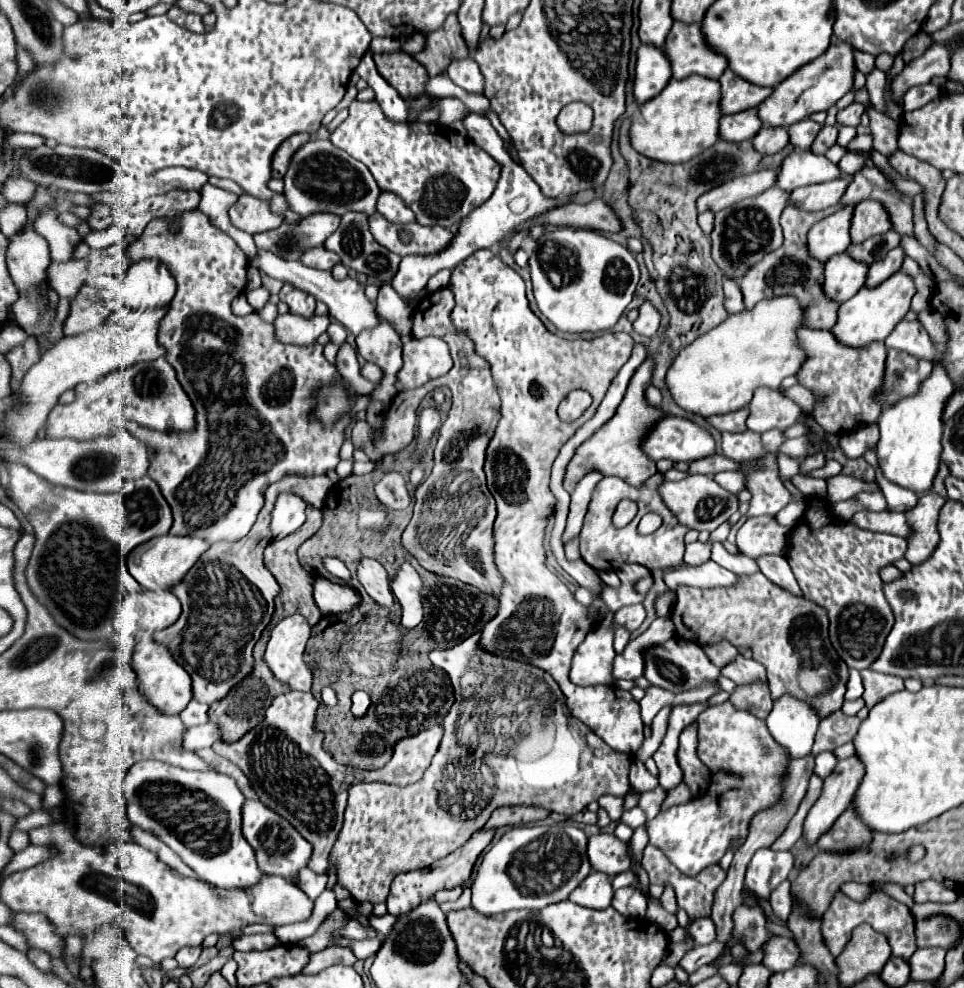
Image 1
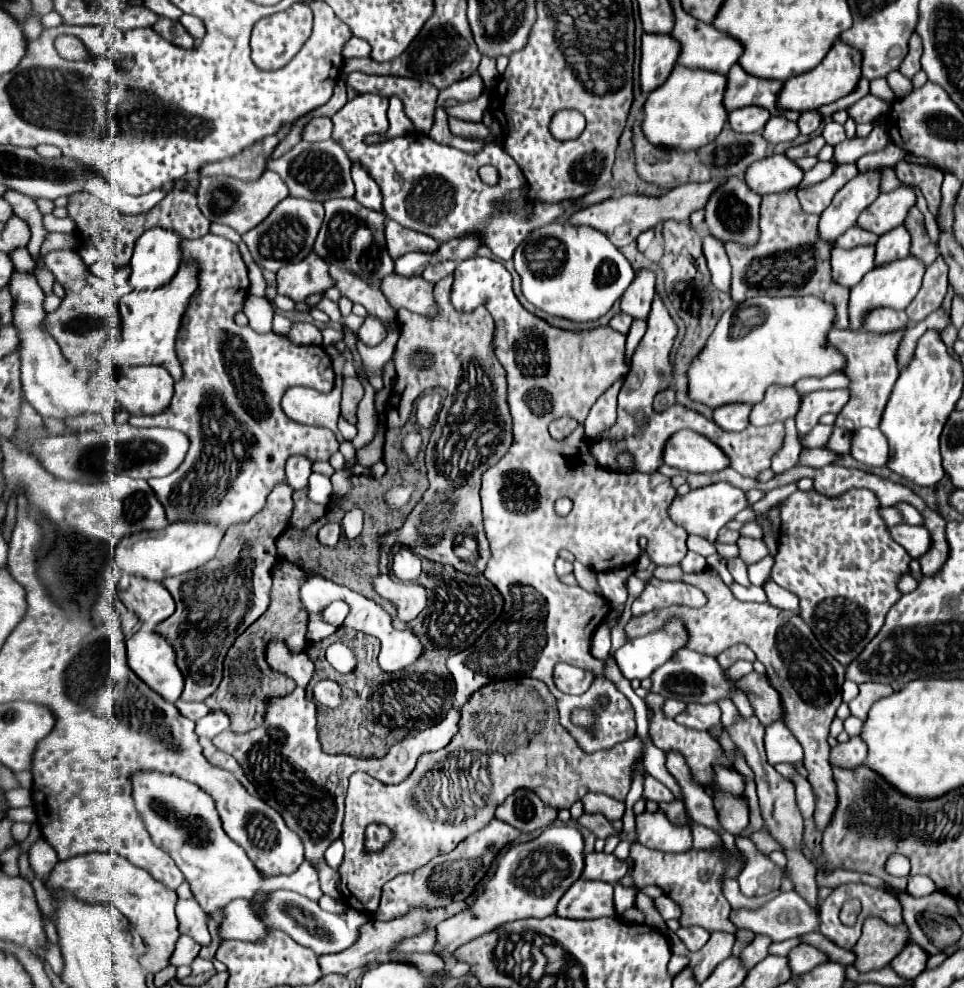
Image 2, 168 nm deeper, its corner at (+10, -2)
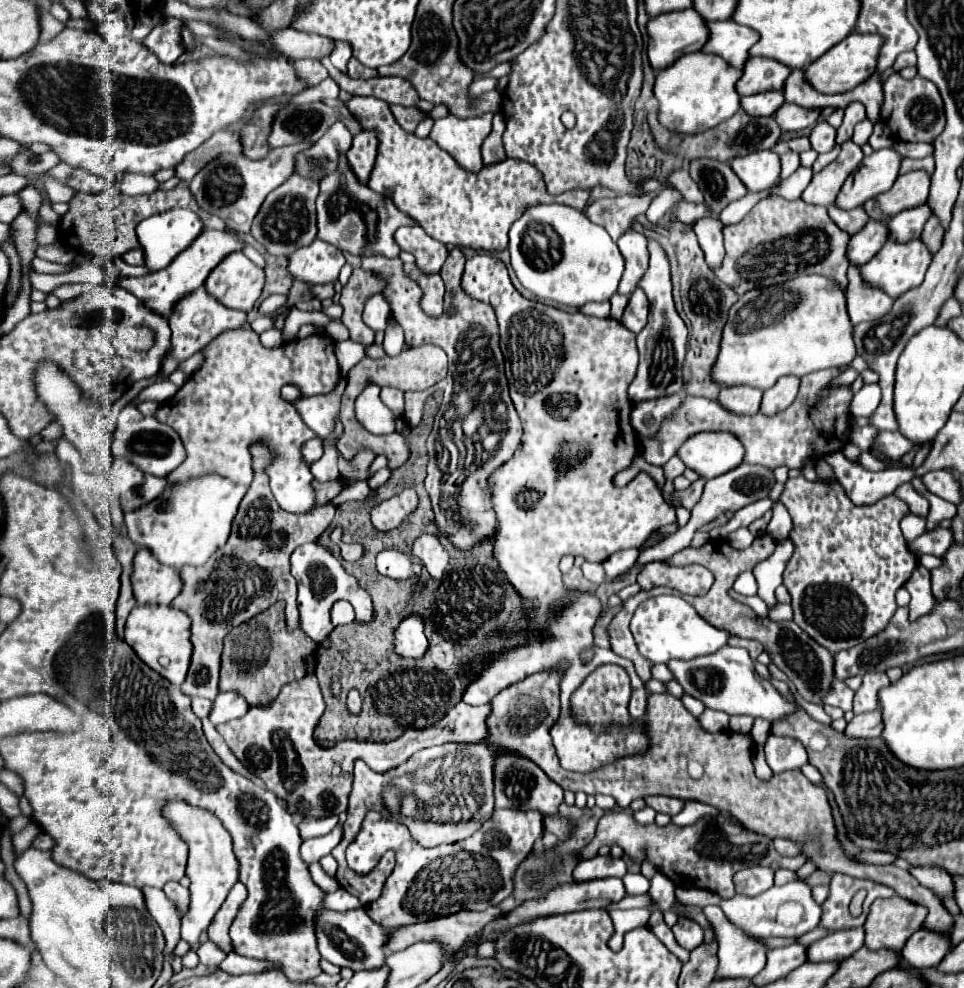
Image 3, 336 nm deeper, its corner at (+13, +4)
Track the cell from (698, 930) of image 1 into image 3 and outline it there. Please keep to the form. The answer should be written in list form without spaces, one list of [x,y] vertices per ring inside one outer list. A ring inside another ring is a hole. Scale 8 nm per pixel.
[[[680,917],[678,923],[672,927],[672,933],[674,933],[676,941],[688,951],[692,951],[698,945],[702,945],[702,927],[692,919]]]

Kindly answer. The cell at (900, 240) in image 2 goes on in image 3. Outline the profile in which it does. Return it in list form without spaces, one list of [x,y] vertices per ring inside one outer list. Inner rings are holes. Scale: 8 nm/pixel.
[[[918,205],[914,209],[906,209],[898,215],[894,215],[890,219],[890,237],[896,239],[898,243],[906,243],[914,237],[922,235],[922,229],[926,225],[926,221],[932,217],[930,207],[928,205]]]

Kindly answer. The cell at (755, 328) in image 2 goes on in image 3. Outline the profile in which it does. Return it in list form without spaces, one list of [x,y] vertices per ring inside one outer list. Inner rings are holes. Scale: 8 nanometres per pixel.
[[[806,275],[790,279],[784,285],[754,289],[744,293],[728,313],[722,335],[722,349],[712,367],[712,379],[720,385],[750,385],[766,391],[782,375],[804,377],[808,373],[850,365],[856,357],[854,325],[846,311],[846,295],[836,281],[822,275]]]

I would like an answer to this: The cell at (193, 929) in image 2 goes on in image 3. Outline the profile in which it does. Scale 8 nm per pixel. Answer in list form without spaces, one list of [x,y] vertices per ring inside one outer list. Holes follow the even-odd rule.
[[[168,881],[168,883],[164,885],[164,893],[166,893],[172,901],[176,901],[176,903],[178,903],[178,907],[182,909],[182,913],[186,913],[186,911],[188,911],[190,893],[188,893],[188,889],[186,889],[186,887],[182,887],[178,881]]]

